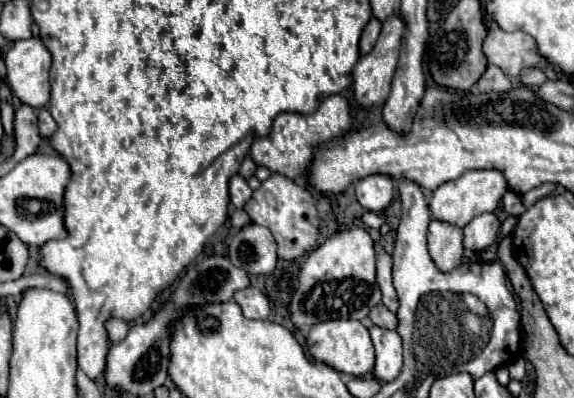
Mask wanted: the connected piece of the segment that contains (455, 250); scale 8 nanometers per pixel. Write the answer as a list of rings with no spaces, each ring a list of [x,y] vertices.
[[[436,219],[430,221],[428,251],[440,271],[450,273],[454,267],[462,263],[462,257],[464,257],[462,239],[464,239],[462,229],[448,223],[440,223]]]

